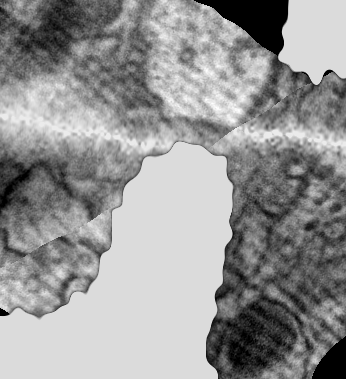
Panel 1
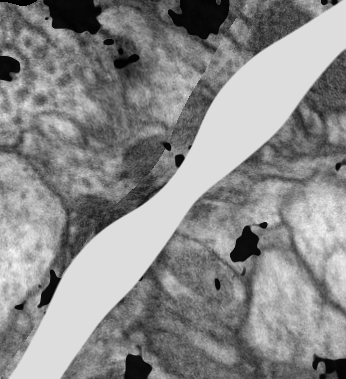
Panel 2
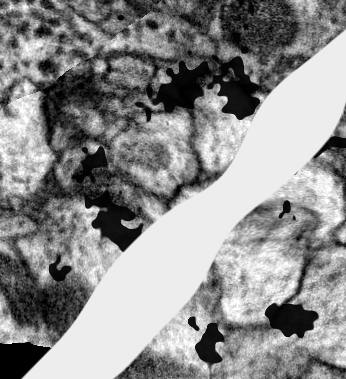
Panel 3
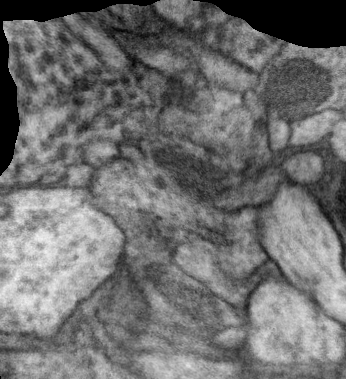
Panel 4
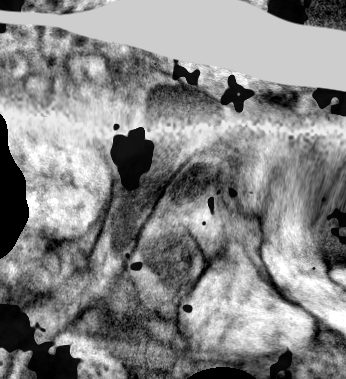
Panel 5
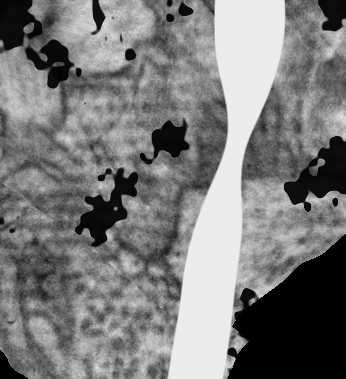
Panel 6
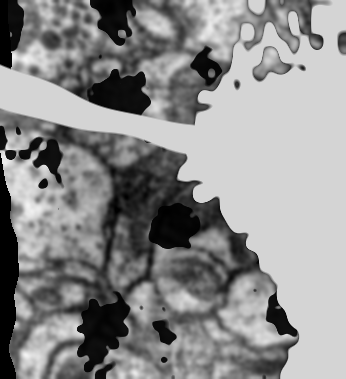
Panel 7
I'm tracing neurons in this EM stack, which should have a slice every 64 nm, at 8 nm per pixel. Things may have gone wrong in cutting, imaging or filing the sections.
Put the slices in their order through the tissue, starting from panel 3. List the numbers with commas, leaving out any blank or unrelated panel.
3, 1, 6, 4, 2, 5, 7

